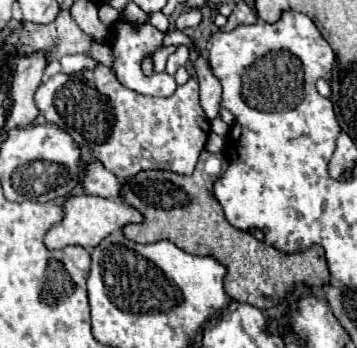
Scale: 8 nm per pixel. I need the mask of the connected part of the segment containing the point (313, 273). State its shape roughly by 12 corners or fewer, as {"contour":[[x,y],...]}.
{"contour":[[228,167],[142,171],[122,199],[138,243],[172,241],[226,269],[258,309],[330,281],[324,249],[284,255],[232,227],[212,193]]}

